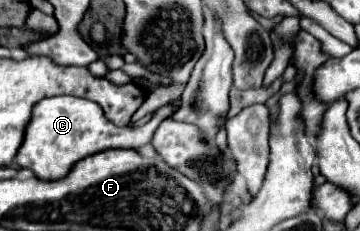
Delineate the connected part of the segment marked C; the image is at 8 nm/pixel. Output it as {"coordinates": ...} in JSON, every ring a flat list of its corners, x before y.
{"coordinates":[[54,96,38,102,34,106,34,116,28,124,26,138,18,150,16,162,20,168,30,168,40,180,60,180,72,166,90,154,110,150,110,148,136,148,134,144,150,144,158,124,180,108,181,99,176,99,162,106,156,116,142,126,112,126,104,116,104,110,96,102,84,100,78,96]]}

